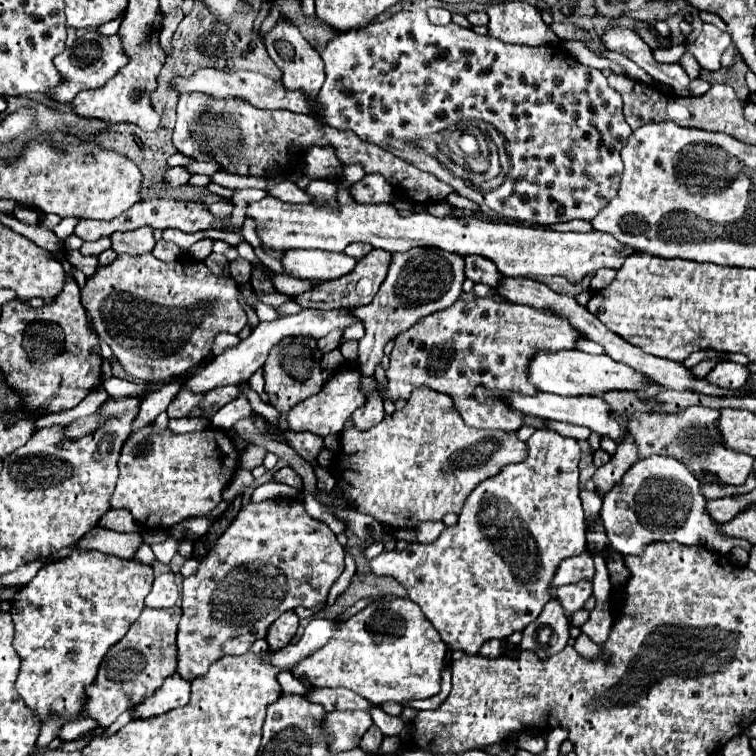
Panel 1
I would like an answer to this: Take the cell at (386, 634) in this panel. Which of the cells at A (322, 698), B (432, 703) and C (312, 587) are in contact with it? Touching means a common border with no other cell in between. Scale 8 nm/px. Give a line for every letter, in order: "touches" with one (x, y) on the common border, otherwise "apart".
A: touches (347, 689)
B: touches (422, 699)
C: apart

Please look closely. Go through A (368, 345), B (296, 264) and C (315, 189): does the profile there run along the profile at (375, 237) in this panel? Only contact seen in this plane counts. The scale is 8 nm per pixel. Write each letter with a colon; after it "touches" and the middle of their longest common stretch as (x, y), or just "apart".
A: touches (429, 248)
B: touches (315, 248)
C: touches (324, 204)

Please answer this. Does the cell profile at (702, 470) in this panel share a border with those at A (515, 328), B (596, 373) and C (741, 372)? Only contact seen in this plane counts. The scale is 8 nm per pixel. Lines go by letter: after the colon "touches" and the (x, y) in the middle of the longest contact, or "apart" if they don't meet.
A: touches (518, 393)
B: touches (570, 396)
C: apart

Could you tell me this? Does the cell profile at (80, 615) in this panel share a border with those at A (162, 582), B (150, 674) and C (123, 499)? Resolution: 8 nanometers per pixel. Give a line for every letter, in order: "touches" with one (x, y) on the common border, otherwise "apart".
A: touches (149, 592)
B: touches (101, 660)
C: apart

